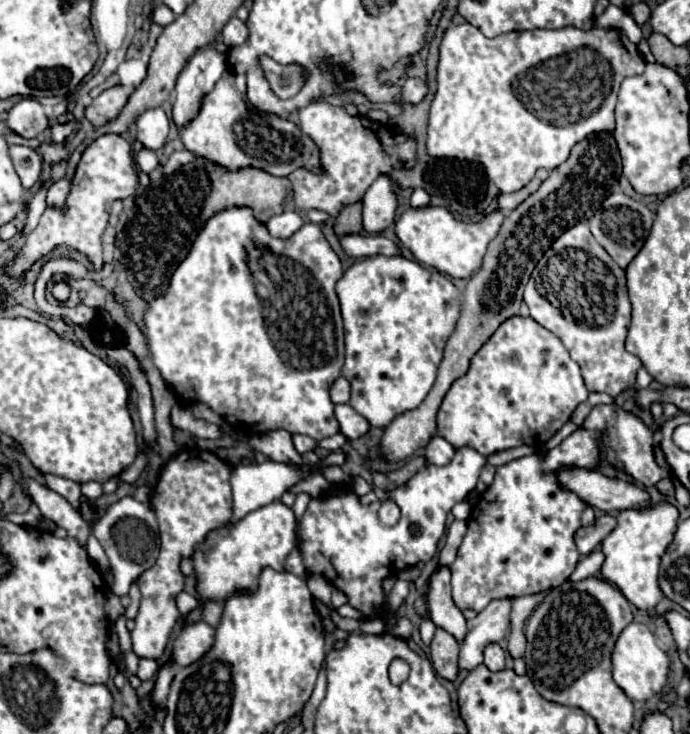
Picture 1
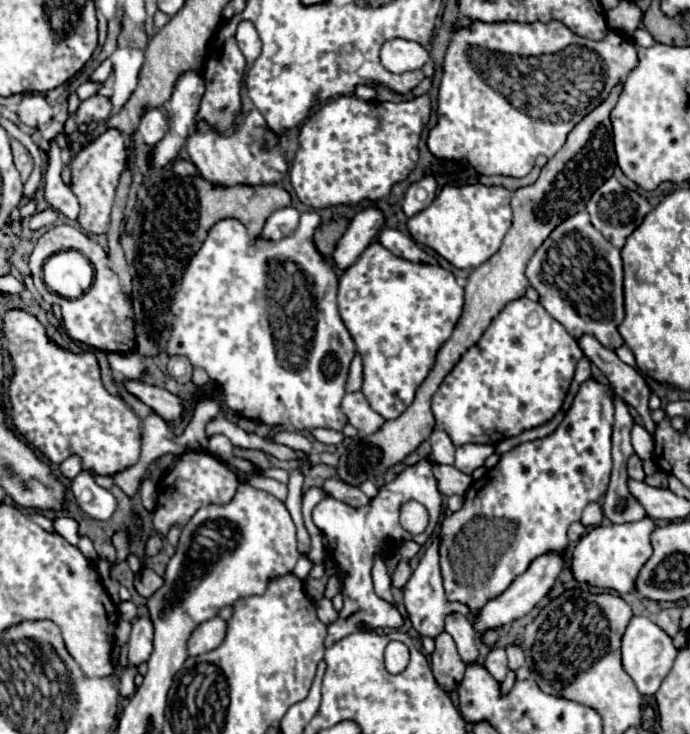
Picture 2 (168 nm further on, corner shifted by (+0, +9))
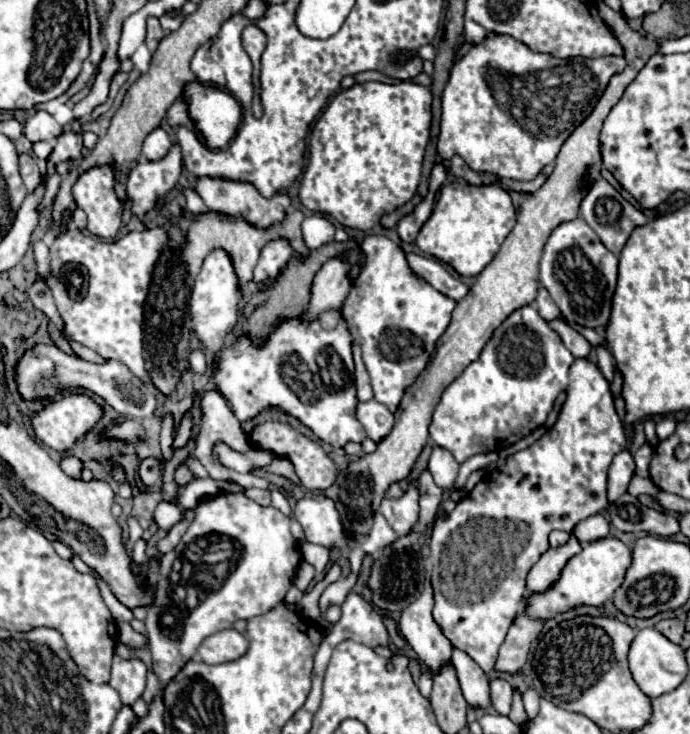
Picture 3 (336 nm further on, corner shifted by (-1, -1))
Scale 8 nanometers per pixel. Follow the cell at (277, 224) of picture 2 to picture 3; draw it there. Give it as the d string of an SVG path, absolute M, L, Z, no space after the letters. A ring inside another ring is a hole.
M277 238L267 242L255 266L255 280L265 282L269 278L275 278L281 272L281 268L289 262L291 254L293 254L293 248L287 238Z

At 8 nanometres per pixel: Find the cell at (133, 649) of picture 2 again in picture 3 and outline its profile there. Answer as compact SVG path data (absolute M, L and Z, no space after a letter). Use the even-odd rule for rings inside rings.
M115 656L109 684L119 692L123 704L133 704L145 690L145 674L147 666L143 664L143 660L139 658L123 660Z

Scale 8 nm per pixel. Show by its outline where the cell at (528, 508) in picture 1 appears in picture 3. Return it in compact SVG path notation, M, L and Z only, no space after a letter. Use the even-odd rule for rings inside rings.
M575 360L569 368L567 400L555 426L533 446L509 456L505 466L485 476L457 502L457 508L449 514L449 520L437 518L431 532L429 556L435 592L433 618L443 628L443 634L451 640L451 644L465 650L485 672L493 670L509 624L513 624L517 612L521 610L527 572L541 558L541 554L549 550L549 532L573 532L581 520L605 510L609 504L607 468L625 448L627 438L613 406L609 382L591 360Z

